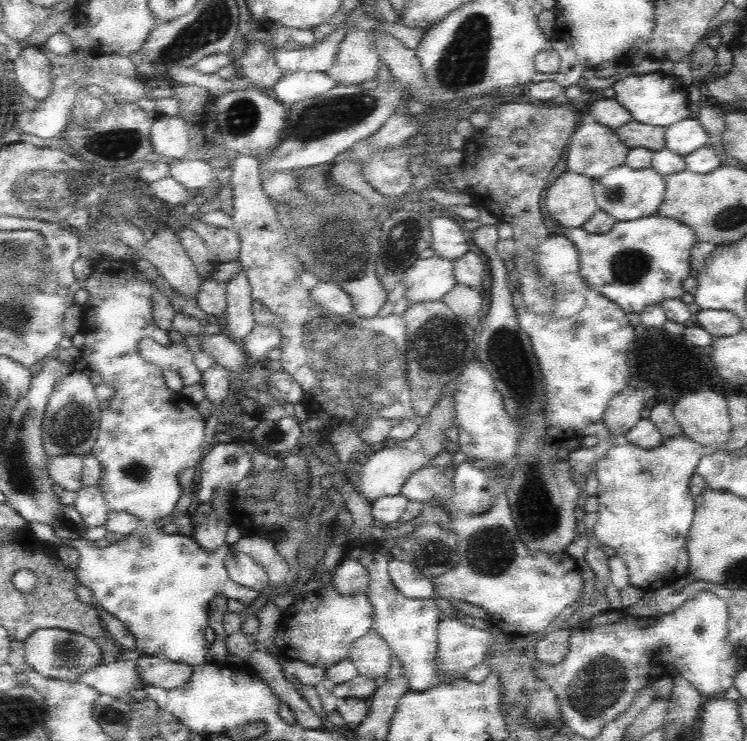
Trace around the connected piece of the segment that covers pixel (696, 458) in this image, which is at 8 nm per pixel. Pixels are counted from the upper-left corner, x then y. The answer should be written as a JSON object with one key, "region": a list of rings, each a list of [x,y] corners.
{"region":[[[684,434],[678,436],[678,438],[666,438],[664,441],[665,442],[657,448],[645,450],[629,444],[625,440],[620,440],[618,444],[608,450],[606,457],[602,458],[602,461],[599,461],[598,465],[594,468],[594,472],[596,472],[597,479],[599,480],[596,497],[598,514],[600,516],[598,516],[598,521],[593,528],[593,534],[610,553],[624,558],[626,565],[628,565],[628,573],[630,573],[629,584],[642,589],[644,592],[654,592],[655,590],[660,590],[663,586],[672,586],[676,580],[680,579],[682,576],[687,576],[688,557],[685,542],[688,538],[688,532],[690,532],[690,526],[692,526],[692,520],[694,520],[694,500],[690,498],[689,480],[692,474],[694,474],[698,462],[700,462],[707,451],[706,448],[690,440],[690,438]]]}

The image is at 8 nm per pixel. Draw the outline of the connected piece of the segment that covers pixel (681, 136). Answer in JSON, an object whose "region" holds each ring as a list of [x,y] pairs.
{"region":[[[688,117],[665,127],[665,143],[666,149],[674,154],[686,156],[709,145],[711,140],[698,119]]]}

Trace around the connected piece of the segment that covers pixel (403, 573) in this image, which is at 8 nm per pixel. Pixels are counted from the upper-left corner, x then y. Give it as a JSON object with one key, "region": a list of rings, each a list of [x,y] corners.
{"region":[[[390,559],[387,566],[394,586],[408,598],[427,599],[434,596],[433,582],[413,562]]]}

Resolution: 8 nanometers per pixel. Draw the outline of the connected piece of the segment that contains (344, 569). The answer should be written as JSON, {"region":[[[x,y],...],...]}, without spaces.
{"region":[[[340,558],[334,566],[331,583],[344,596],[365,593],[369,585],[368,571],[355,558]]]}

